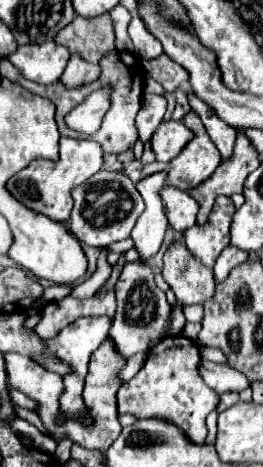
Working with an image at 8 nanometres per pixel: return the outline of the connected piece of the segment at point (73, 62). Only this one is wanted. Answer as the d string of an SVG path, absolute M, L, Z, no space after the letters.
M70 56L70 62L66 66L66 70L60 78L60 82L66 86L66 88L80 88L84 84L90 84L94 80L98 80L102 74L100 66L92 66L88 62L84 62L82 58L78 56Z

